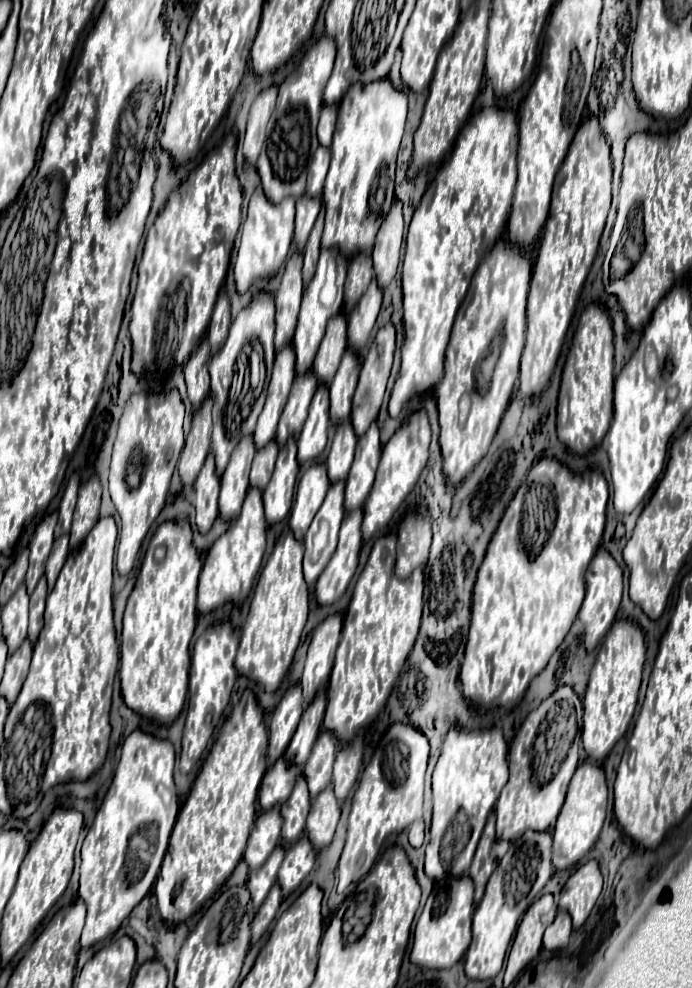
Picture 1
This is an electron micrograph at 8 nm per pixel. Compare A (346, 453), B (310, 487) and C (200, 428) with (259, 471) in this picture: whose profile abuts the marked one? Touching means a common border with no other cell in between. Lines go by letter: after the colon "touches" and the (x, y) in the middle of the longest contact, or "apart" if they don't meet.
A: apart
B: apart
C: apart

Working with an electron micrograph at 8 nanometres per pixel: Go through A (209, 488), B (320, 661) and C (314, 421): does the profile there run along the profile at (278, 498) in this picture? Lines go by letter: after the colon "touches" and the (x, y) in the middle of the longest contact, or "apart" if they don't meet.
A: apart
B: apart
C: touches (296, 452)

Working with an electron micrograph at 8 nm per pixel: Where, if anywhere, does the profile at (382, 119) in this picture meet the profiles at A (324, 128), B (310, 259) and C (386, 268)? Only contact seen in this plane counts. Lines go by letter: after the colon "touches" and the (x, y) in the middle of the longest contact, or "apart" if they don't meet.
A: touches (334, 126)
B: touches (323, 223)
C: touches (376, 234)

